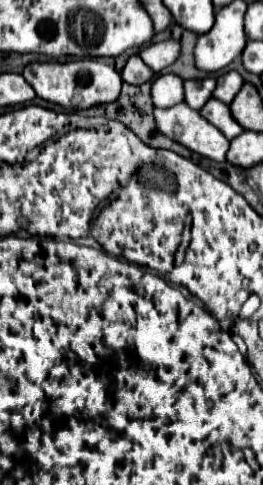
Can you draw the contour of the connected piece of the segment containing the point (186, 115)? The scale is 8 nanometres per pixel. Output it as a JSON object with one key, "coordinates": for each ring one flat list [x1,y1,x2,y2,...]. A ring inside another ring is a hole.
{"coordinates":[[186,103,168,109,154,109,154,121,160,135,184,145,186,149,218,163,226,159,230,141]]}

